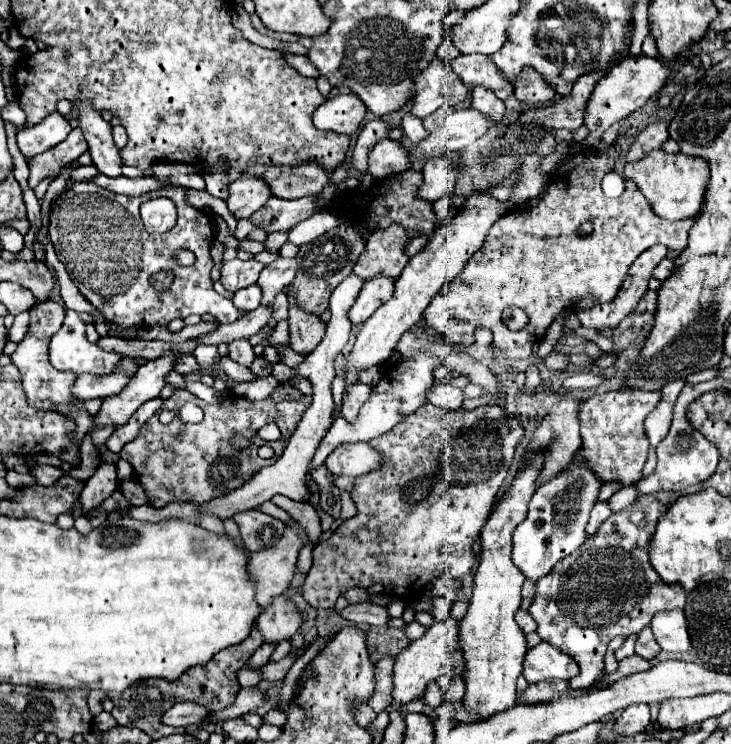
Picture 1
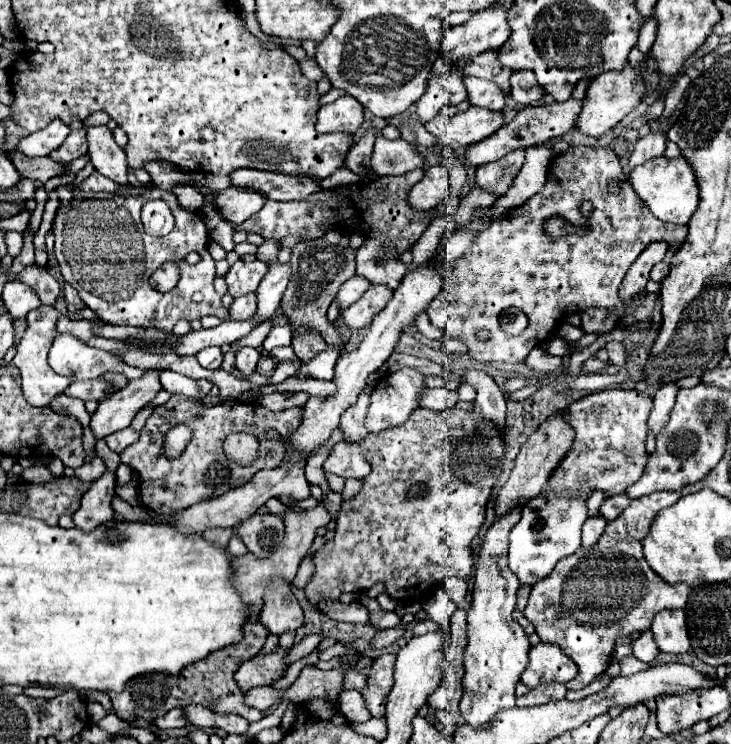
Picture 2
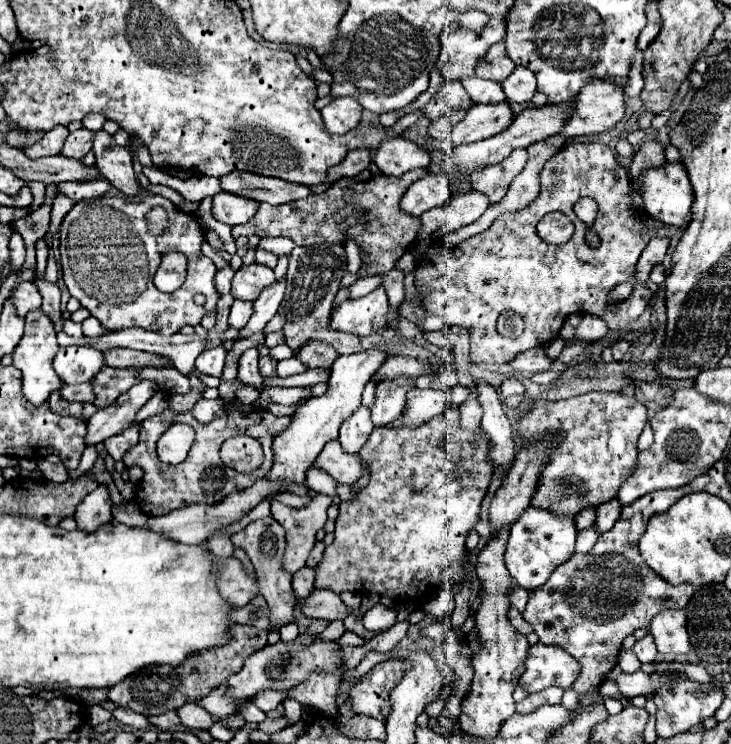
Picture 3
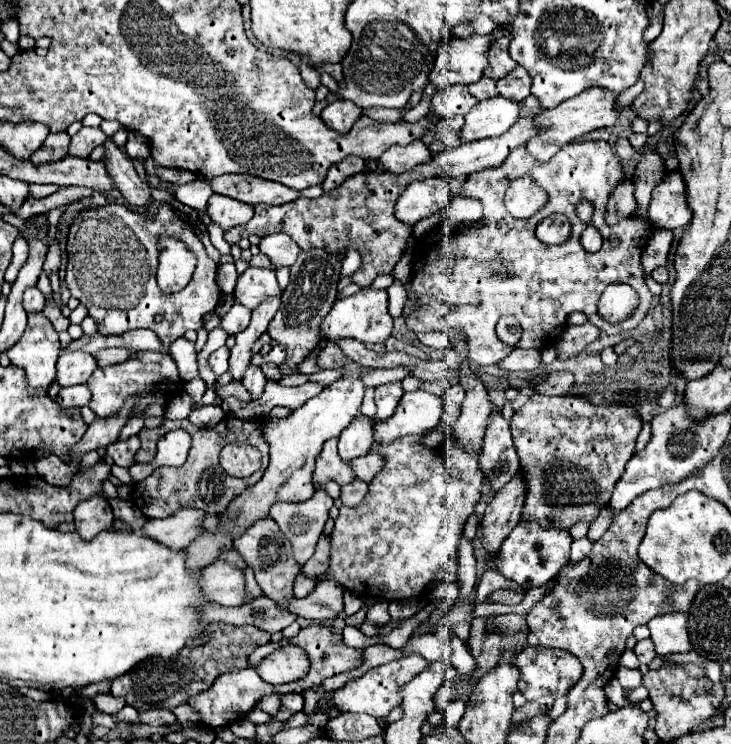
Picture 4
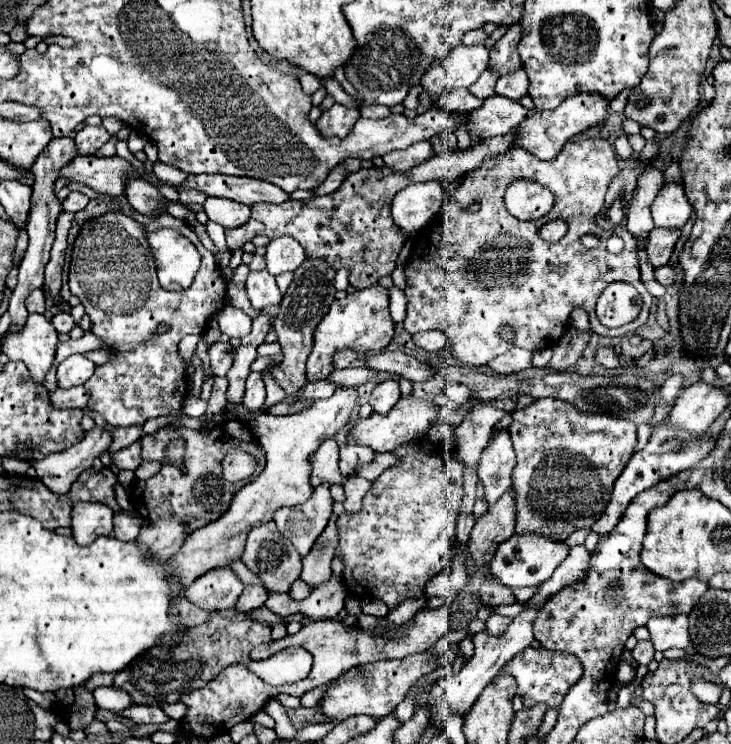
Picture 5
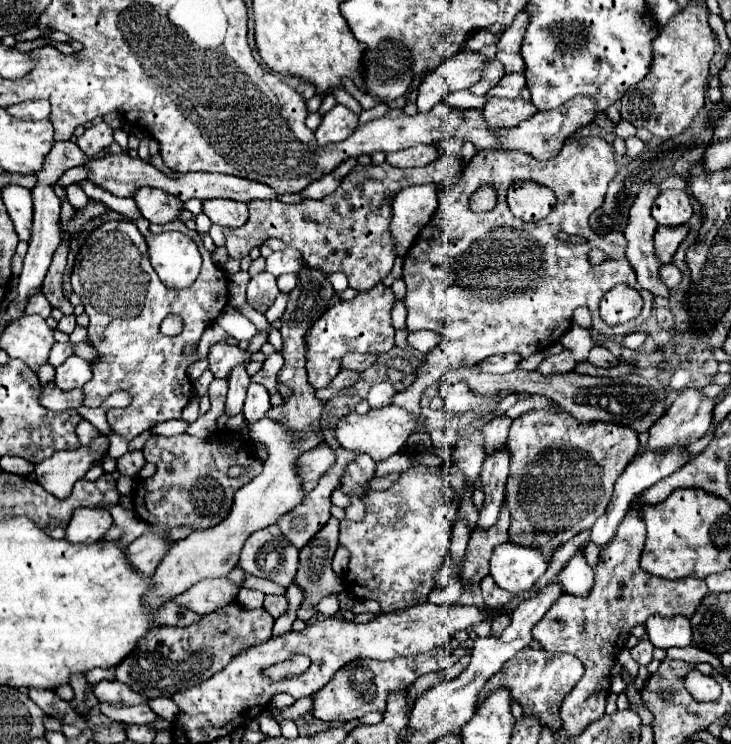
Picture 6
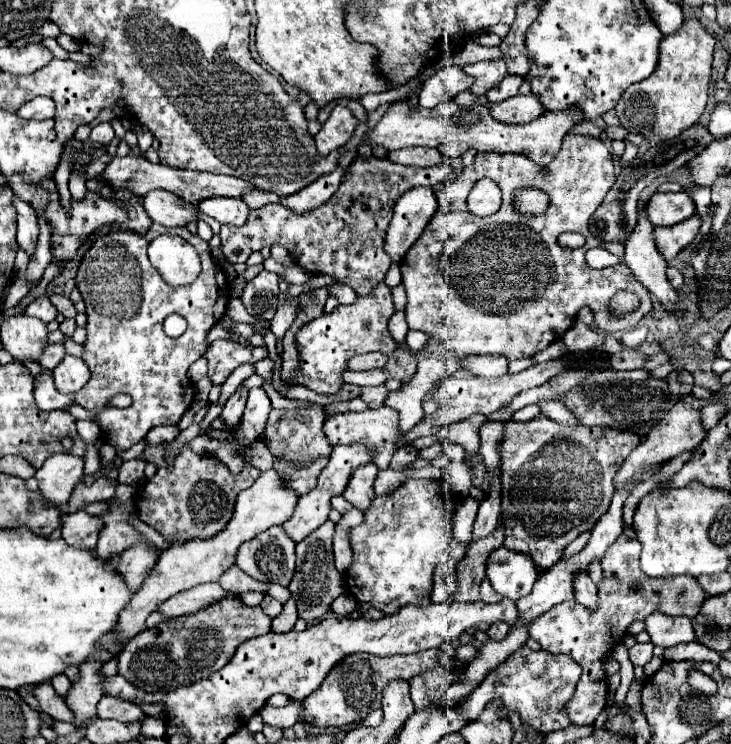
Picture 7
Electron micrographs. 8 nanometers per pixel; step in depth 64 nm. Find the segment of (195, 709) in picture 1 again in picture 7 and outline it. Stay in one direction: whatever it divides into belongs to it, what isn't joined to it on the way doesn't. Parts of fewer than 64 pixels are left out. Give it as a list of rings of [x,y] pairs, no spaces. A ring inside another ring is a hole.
[[[108,694],[102,696],[96,714],[98,714],[98,718],[112,718],[118,722],[134,722],[134,720],[142,720],[146,716],[138,706],[122,700],[122,698],[116,698],[116,696],[108,696]]]

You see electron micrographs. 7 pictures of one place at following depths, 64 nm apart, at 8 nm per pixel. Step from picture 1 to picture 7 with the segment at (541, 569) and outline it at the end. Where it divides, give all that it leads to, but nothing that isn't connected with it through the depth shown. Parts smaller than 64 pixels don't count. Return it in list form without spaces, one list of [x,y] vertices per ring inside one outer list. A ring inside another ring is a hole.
[[[500,546],[488,558],[486,578],[490,580],[494,592],[516,602],[532,590],[538,572],[528,556],[510,552],[508,548]]]

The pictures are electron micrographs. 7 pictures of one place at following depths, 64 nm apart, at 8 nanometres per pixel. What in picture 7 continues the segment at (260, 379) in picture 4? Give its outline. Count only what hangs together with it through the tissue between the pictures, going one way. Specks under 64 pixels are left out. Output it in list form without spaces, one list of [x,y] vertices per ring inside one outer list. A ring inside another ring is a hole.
[[[252,388],[242,422],[236,430],[236,438],[240,444],[252,446],[254,442],[262,440],[260,432],[264,432],[264,428],[266,428],[270,410],[272,410],[272,406],[270,406],[270,398],[266,396],[266,392],[262,388]]]

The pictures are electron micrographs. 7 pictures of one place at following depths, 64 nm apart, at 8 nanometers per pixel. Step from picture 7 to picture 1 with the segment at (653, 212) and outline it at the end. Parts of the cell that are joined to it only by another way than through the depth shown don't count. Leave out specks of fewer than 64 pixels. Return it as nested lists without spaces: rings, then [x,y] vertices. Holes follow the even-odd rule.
[[[654,150],[646,158],[626,164],[624,176],[640,188],[640,192],[650,202],[652,210],[664,218],[664,220],[684,220],[692,218],[700,212],[702,200],[704,200],[704,186],[708,186],[708,164],[694,156],[678,154],[666,154],[664,150]]]

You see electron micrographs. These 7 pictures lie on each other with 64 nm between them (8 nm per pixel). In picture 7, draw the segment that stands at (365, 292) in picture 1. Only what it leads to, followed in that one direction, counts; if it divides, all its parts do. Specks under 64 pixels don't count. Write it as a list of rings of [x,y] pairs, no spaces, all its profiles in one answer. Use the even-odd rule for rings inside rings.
[[[380,282],[370,296],[358,298],[350,306],[338,306],[332,314],[322,314],[316,320],[304,324],[296,332],[296,348],[300,356],[300,374],[296,376],[294,384],[306,386],[316,394],[336,394],[342,386],[342,374],[348,370],[348,360],[354,354],[382,350],[384,354],[392,354],[396,344],[388,332],[388,320],[394,314],[394,302],[390,288]]]

